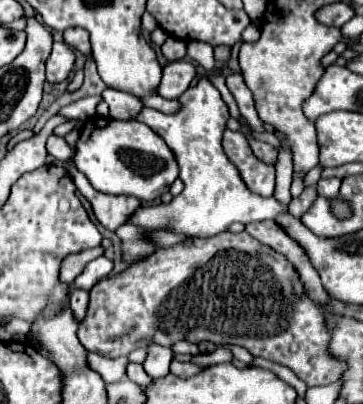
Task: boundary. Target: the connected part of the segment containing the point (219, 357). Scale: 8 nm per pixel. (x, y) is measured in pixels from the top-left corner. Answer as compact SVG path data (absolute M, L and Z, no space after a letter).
M216 348L212 354L202 354L202 356L194 358L194 360L196 360L196 362L202 362L202 364L206 366L206 364L230 362L230 360L232 360L232 354L230 354L230 350L226 350L226 348Z

